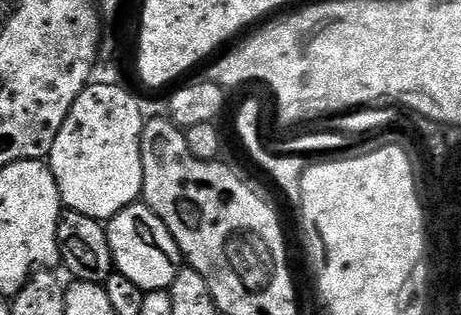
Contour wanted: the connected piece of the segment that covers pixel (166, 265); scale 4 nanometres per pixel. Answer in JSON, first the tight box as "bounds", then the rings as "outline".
{"bounds":[111,201,183,292],"outline":[[[141,201],[125,207],[118,215],[113,216],[111,235],[116,243],[116,246],[113,247],[114,260],[121,262],[122,259],[125,262],[122,267],[120,264],[120,274],[135,281],[135,285],[140,287],[142,292],[168,288],[169,284],[173,282],[183,256],[177,243],[171,237],[167,225],[163,225],[163,221],[153,210]]]}

